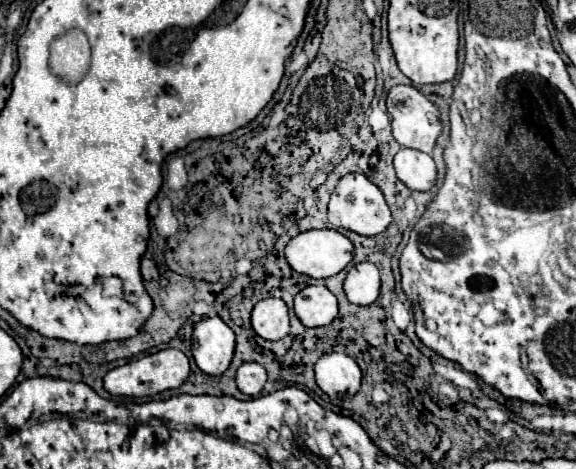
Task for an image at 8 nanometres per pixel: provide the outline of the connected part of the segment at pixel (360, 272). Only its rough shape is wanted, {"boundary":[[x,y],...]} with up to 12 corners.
{"boundary":[[362,262],[350,268],[344,292],[370,306],[380,296],[380,272]]}

